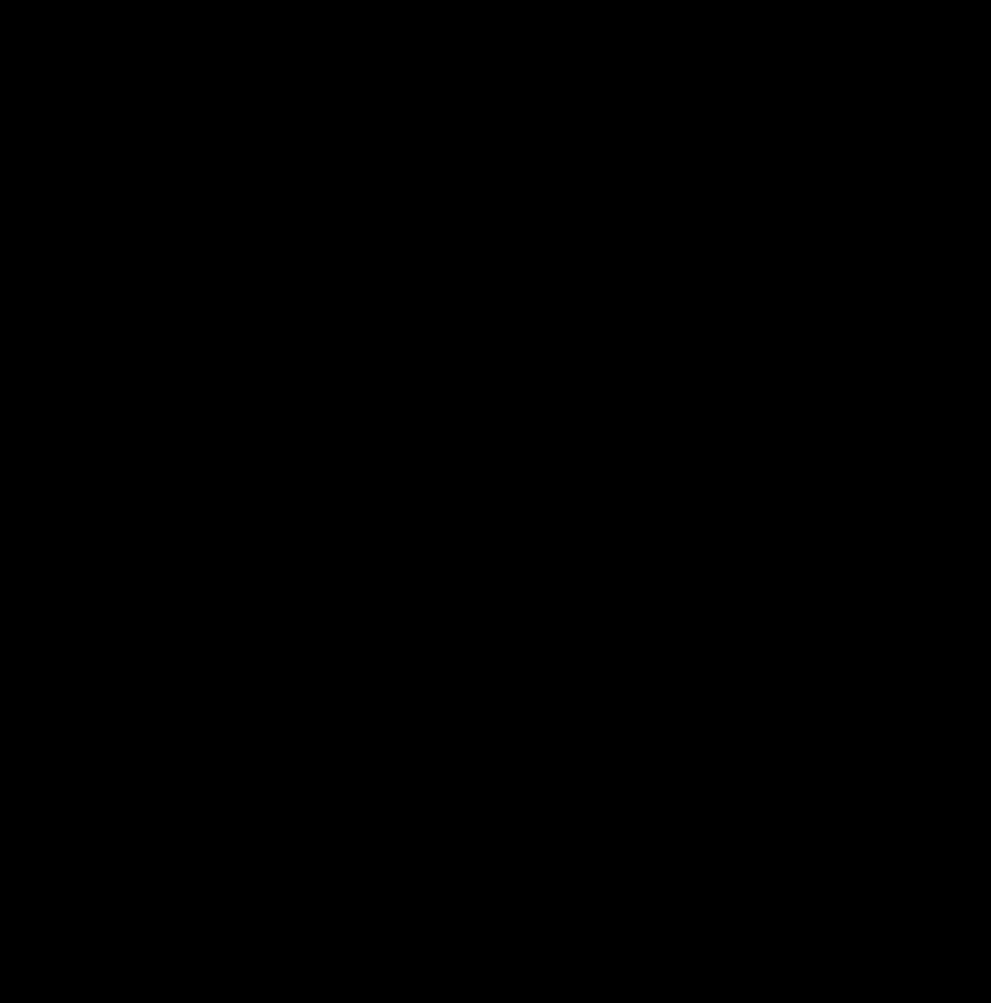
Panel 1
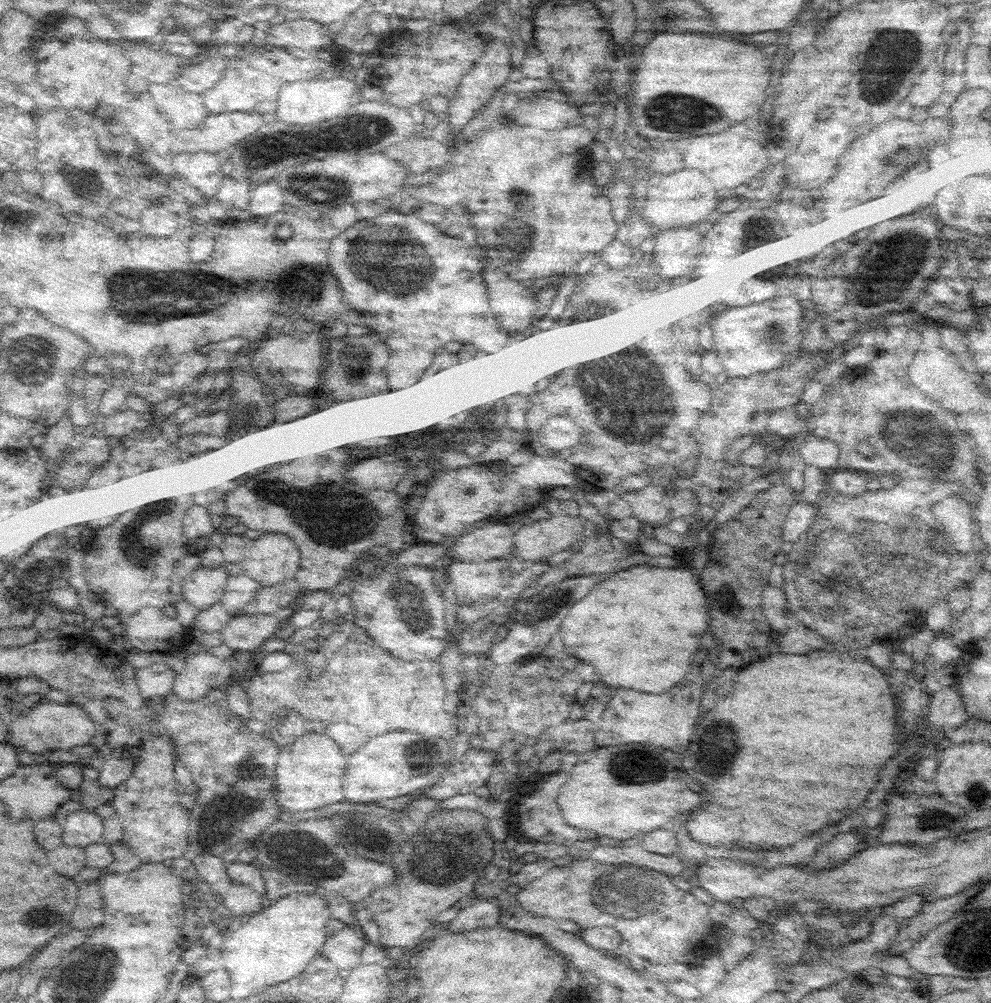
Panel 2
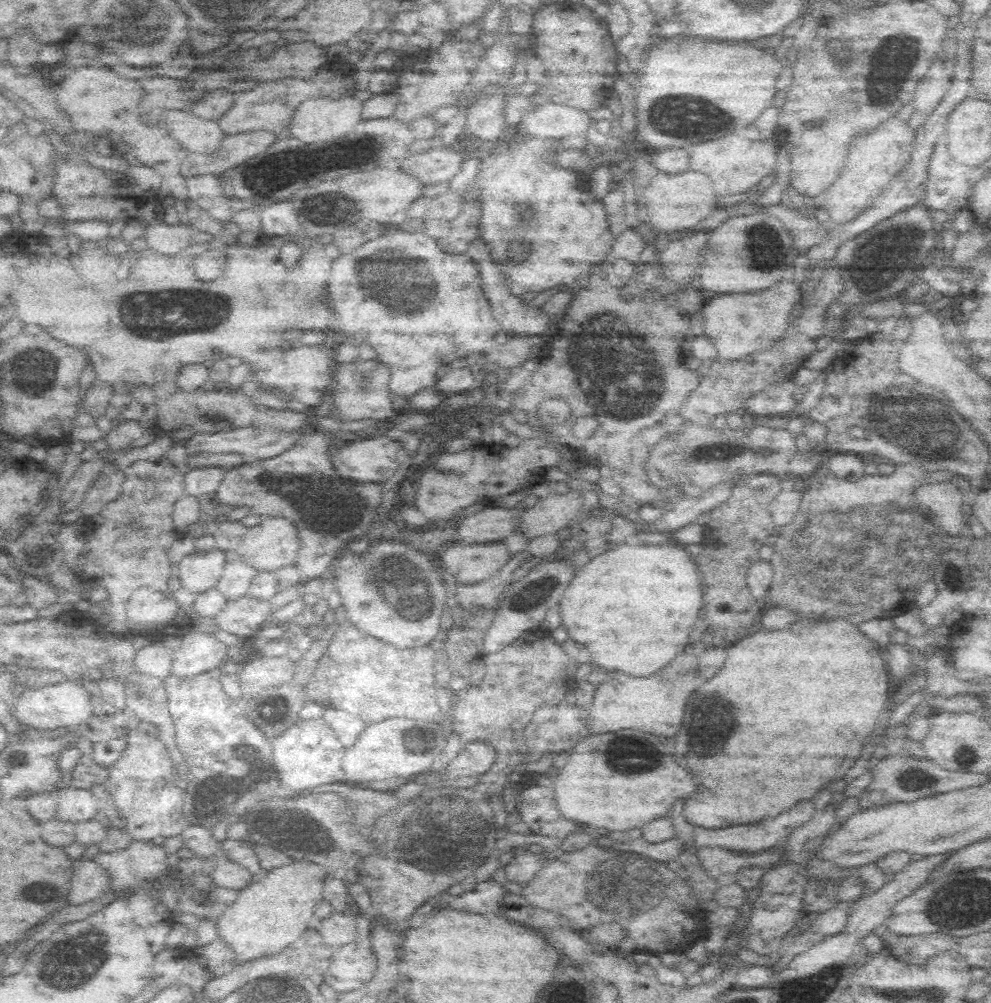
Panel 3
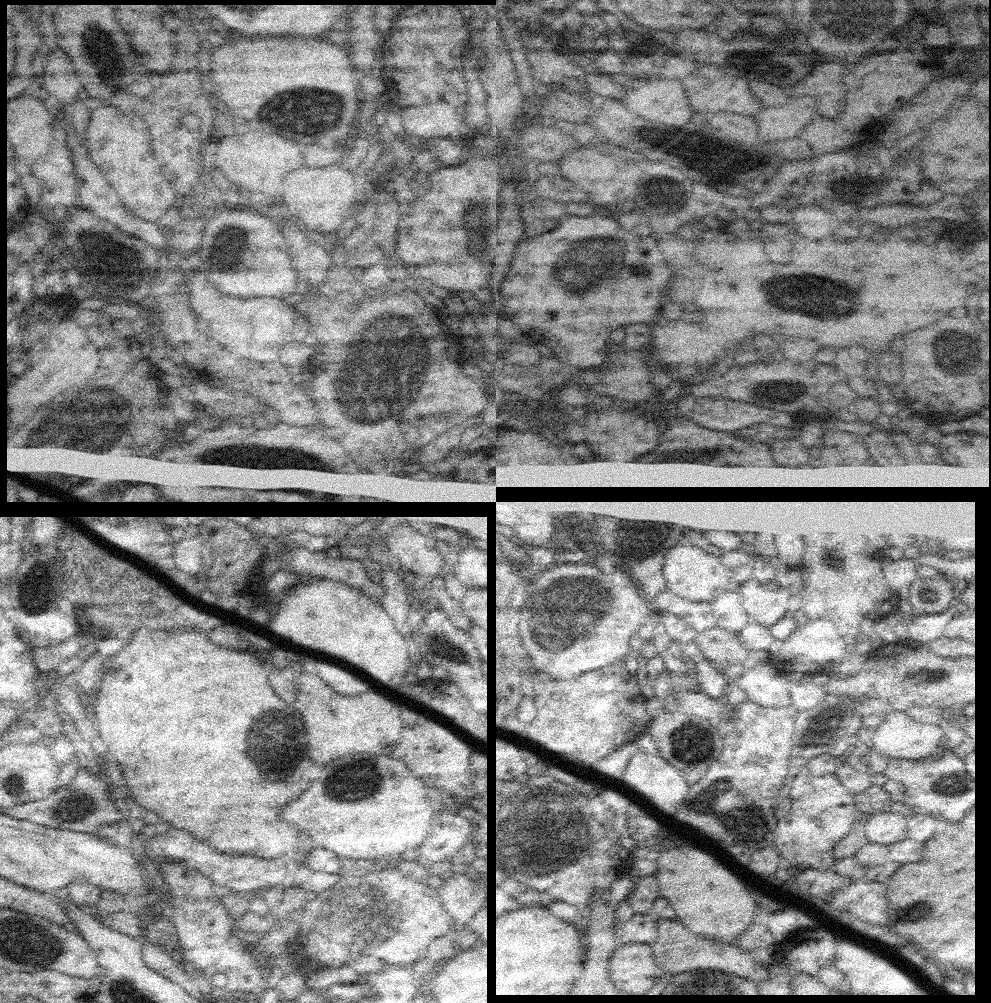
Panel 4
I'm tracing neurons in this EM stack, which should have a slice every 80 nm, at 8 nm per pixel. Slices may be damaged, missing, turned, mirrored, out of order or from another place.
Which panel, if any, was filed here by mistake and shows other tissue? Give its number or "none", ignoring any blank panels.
none

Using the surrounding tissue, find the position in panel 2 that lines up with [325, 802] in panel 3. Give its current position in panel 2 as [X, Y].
[333, 822]

